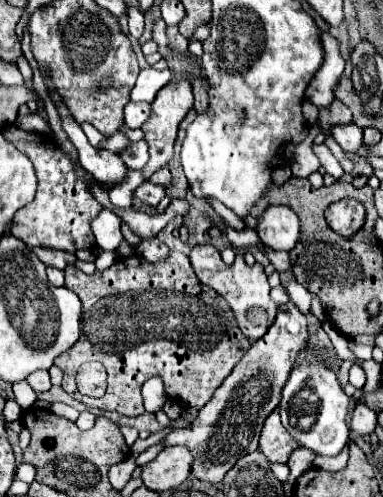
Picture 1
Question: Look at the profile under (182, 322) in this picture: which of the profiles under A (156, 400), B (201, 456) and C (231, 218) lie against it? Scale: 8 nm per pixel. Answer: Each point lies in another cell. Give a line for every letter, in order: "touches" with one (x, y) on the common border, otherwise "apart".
A: touches (145, 382)
B: touches (227, 376)
C: apart

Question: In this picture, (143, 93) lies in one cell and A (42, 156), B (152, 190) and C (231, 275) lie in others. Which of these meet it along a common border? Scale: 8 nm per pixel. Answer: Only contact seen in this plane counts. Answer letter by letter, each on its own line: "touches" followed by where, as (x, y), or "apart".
A: apart
B: apart
C: apart

